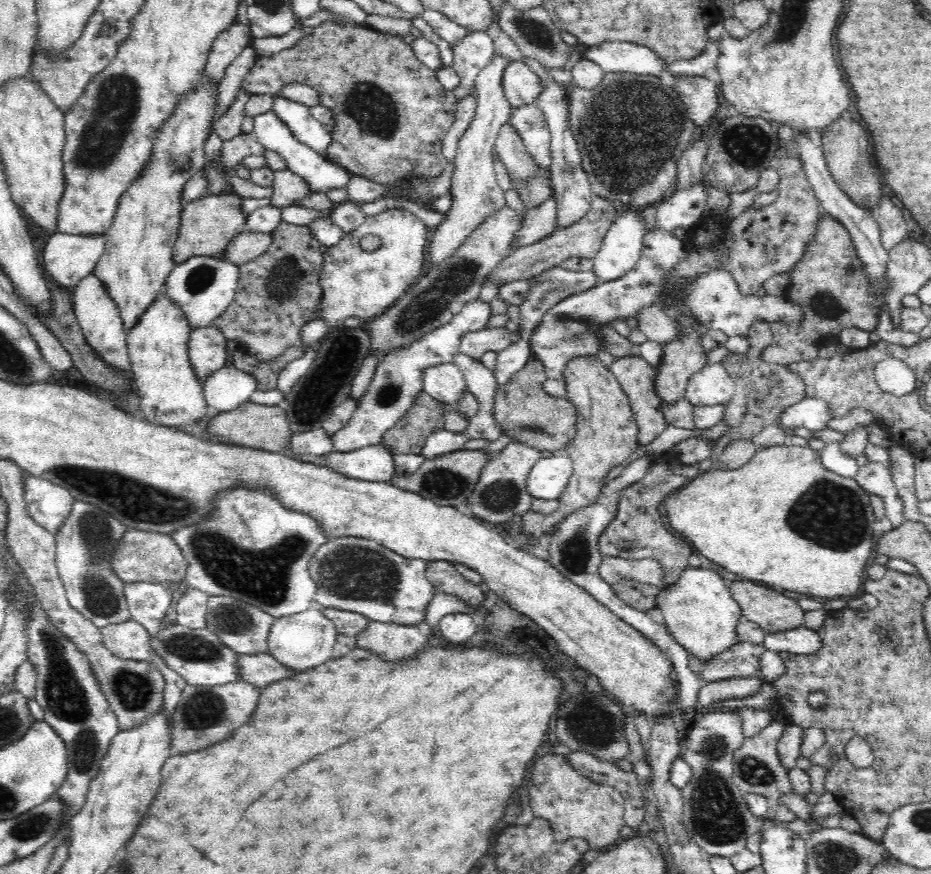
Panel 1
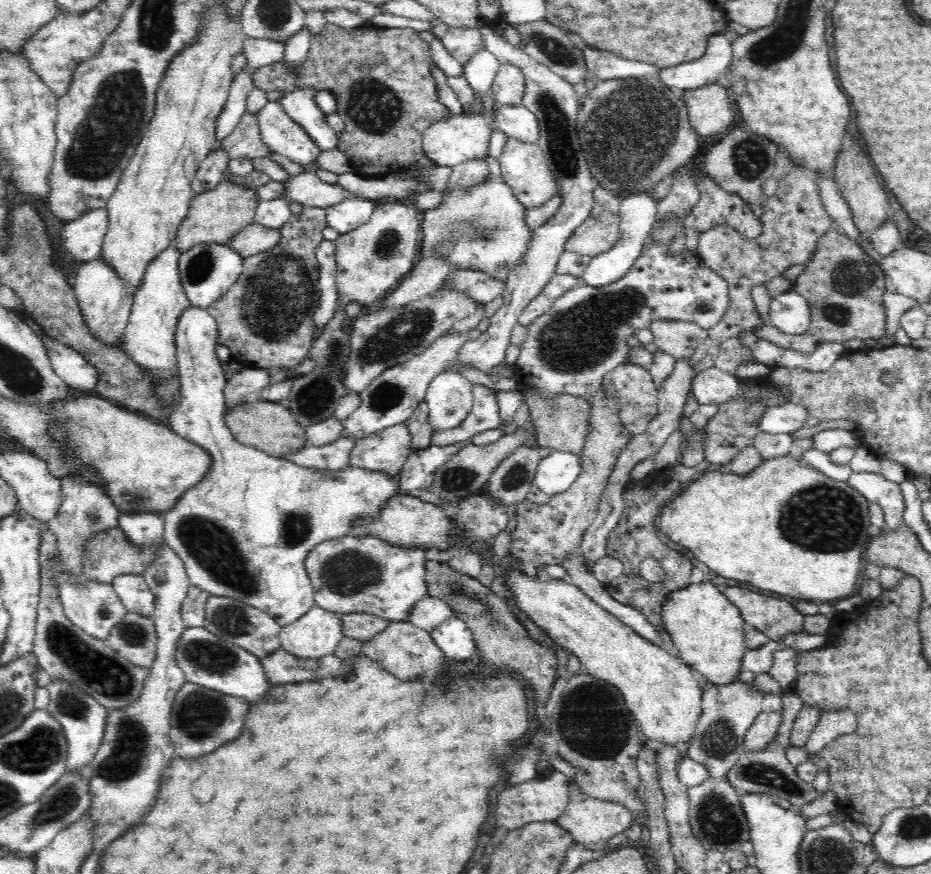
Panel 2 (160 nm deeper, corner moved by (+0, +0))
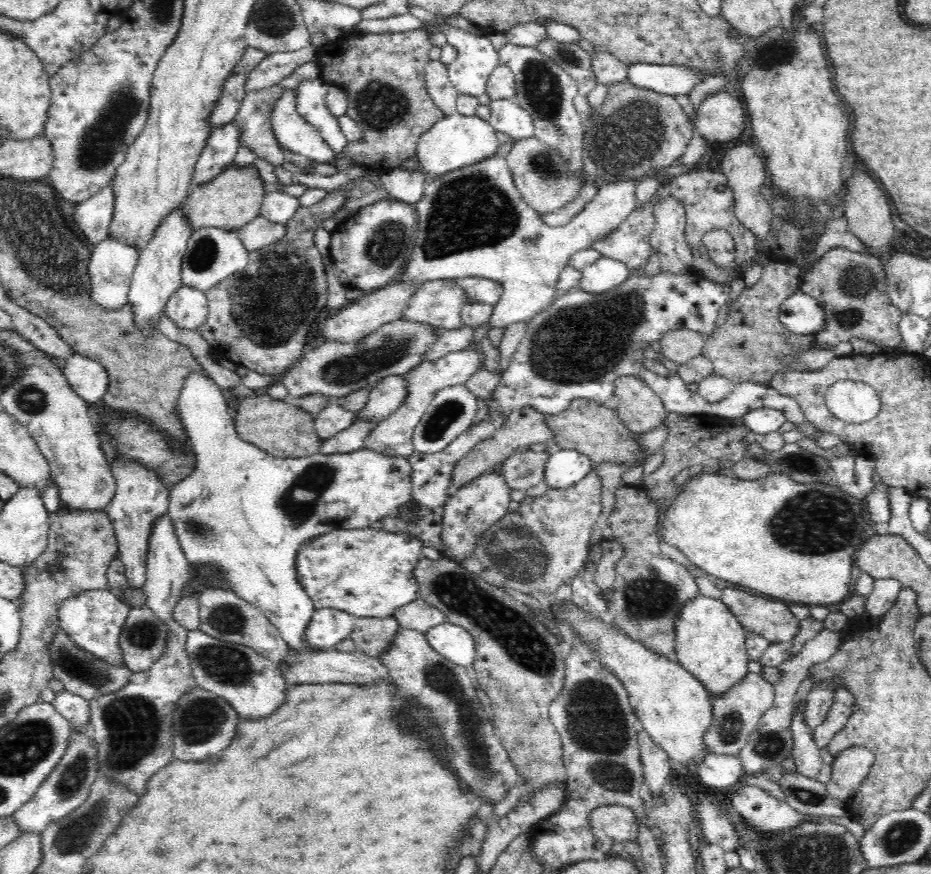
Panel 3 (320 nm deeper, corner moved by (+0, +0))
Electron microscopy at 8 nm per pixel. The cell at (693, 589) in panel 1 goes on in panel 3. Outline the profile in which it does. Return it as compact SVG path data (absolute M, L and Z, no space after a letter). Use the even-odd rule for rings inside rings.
M698 593L688 599L676 616L674 624L675 646L679 663L686 667L699 682L709 690L712 696L721 695L725 690L734 686L736 682L744 679L748 674L748 662L750 661L745 641L745 627L739 619L732 613L722 599L712 598Z

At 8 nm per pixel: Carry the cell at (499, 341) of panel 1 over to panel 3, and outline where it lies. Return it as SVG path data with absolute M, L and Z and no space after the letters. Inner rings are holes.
M522 449L514 451L498 471L503 476L510 492L514 490L530 490L544 480L544 467L550 451L532 451Z

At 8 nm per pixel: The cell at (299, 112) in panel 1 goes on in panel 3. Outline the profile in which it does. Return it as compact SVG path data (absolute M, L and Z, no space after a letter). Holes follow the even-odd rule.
M304 79L295 90L296 110L311 124L334 155L340 156L348 140L339 129L337 118L332 116L325 103L329 83L316 79Z

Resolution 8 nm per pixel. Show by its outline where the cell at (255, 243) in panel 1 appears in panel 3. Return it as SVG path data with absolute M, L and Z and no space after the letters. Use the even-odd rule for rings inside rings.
M259 217L238 230L241 245L249 252L260 250L284 238L285 225Z

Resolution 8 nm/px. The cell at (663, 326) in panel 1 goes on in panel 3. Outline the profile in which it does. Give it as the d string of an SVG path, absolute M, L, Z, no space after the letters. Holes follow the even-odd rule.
M680 327L666 331L658 341L665 358L681 365L702 353L708 338L709 334Z

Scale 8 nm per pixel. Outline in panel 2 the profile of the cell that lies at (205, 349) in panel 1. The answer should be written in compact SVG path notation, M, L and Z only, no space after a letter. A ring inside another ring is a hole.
M190 305L190 308L180 316L180 322L178 322L178 328L176 328L176 351L178 351L178 370L180 373L180 383L182 383L182 386L180 386L182 398L180 398L178 406L174 406L172 412L168 413L166 424L182 438L198 443L198 445L204 447L206 451L210 451L210 453L212 453L212 468L210 468L210 472L208 472L206 478L197 486L194 486L194 488L190 488L190 490L180 498L180 502L174 506L174 510L168 512L168 514L163 517L164 528L162 541L167 544L167 546L177 554L181 562L184 563L185 572L192 586L201 588L214 596L226 596L240 602L245 602L254 608L264 611L265 614L270 615L270 618L274 619L275 622L282 627L286 626L286 624L296 622L296 619L300 618L300 616L304 616L304 614L315 605L315 588L308 576L305 563L306 557L310 554L310 550L314 550L314 548L322 544L322 542L334 540L334 538L342 538L342 536L346 535L352 529L351 520L354 517L368 517L368 519L370 517L375 517L379 511L381 502L385 501L393 494L398 493L398 480L396 480L396 478L389 478L389 476L381 472L368 472L367 470L360 470L359 468L349 466L349 464L348 468L344 468L339 474L332 474L329 470L304 468L289 460L284 460L281 457L273 457L261 450L256 450L256 448L246 447L237 440L234 440L233 434L224 423L224 416L228 410L225 406L223 393L226 376L224 375L225 372L224 367L222 367L222 362L220 358L218 358L218 352L216 352L216 348L218 348L218 338L220 338L220 331L218 331L216 319L210 316L207 310L195 308L195 306Z

